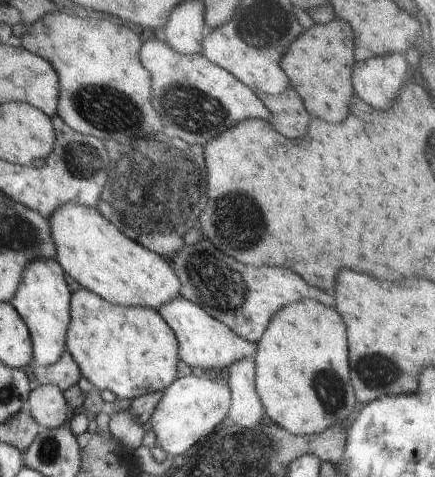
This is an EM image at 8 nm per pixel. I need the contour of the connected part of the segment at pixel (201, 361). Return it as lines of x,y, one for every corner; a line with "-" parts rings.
183,296
164,303
158,309
158,313
162,315
162,319
168,323
170,329
174,331
176,339
178,339
179,360
186,363
190,368
200,367
205,372
210,368
222,371
223,368
229,368
230,365
234,364
234,361
256,355
257,343
241,339
224,323
210,317
204,309
187,301

